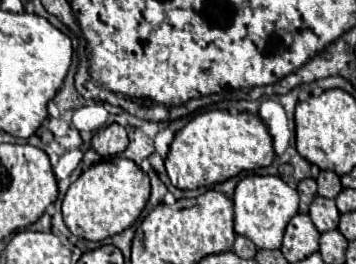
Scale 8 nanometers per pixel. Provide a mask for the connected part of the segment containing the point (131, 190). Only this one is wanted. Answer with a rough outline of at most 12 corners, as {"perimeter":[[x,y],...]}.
{"perimeter":[[130,159],[88,167],[66,191],[72,235],[102,241],[128,229],[150,197]]}

